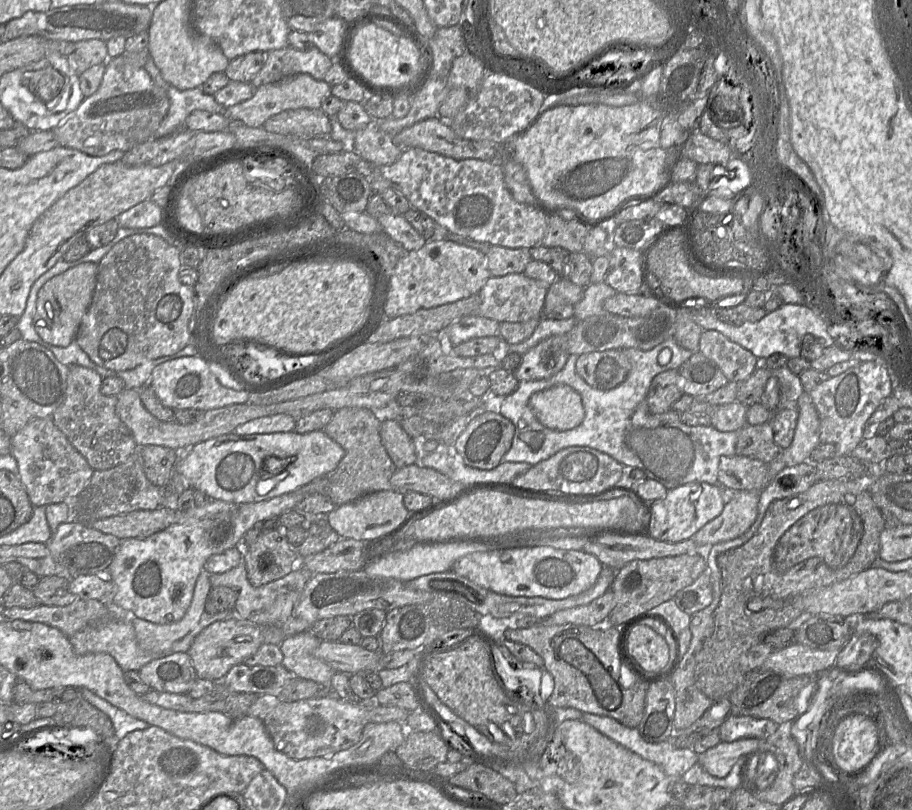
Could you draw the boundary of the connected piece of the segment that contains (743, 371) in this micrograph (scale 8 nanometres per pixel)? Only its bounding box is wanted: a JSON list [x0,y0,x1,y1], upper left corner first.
[699,330,757,383]

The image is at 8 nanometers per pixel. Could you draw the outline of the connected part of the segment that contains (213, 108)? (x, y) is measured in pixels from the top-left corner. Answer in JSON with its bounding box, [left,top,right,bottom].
[144,58,226,138]

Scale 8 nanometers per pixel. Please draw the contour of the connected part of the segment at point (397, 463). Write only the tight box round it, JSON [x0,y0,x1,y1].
[380,420,417,469]

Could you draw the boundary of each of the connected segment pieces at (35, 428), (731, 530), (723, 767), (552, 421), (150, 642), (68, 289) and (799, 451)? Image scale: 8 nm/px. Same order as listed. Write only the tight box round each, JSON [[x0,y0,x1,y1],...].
[[10,417,94,507],[692,492,761,547],[698,724,788,778],[529,384,584,431],[131,568,211,656],[33,262,98,347],[781,393,820,467]]

